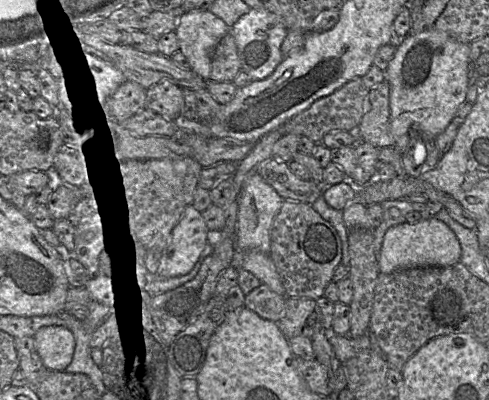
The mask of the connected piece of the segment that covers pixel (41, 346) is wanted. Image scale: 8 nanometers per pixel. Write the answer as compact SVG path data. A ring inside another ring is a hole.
M45 325L32 336L34 351L50 371L64 371L72 361L74 337L64 326Z

